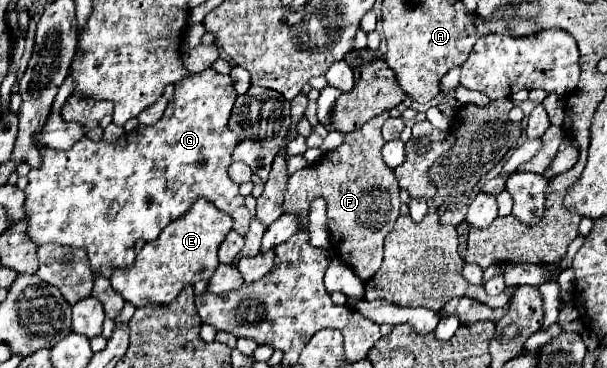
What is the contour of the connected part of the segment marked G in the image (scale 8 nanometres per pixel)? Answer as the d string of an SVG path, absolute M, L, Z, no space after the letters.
M214 69L188 75L176 83L174 99L168 103L162 119L152 127L136 127L134 133L124 133L116 143L92 141L88 137L80 139L72 149L40 149L42 165L38 169L30 169L28 187L26 187L26 221L30 239L36 245L58 243L80 247L88 253L90 267L94 271L94 291L96 297L104 305L104 313L110 319L116 319L124 307L124 299L112 289L110 281L98 273L102 267L110 269L126 269L134 263L134 243L138 239L154 241L158 233L184 215L196 197L204 197L216 207L224 207L224 213L232 215L236 229L240 235L248 231L250 211L244 205L244 197L238 193L238 185L228 177L228 165L232 163L232 149L238 143L238 137L228 131L226 123L236 99L236 91L232 87L232 79L228 75L220 75Z

